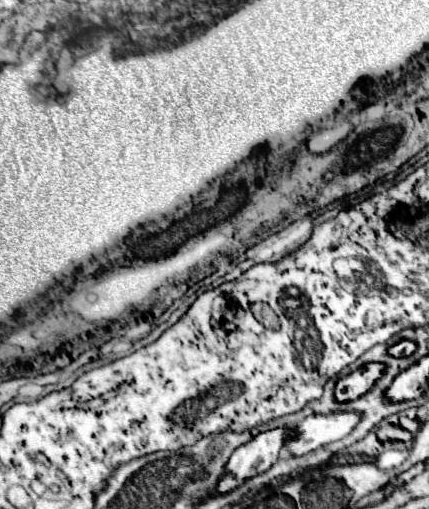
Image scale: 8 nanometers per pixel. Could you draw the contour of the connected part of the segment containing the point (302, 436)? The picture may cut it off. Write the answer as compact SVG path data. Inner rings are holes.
M359 413L311 415L295 427L297 435L289 437L283 447L295 457L305 455L309 451L315 451L323 445L329 445L349 435L359 419L361 419Z

